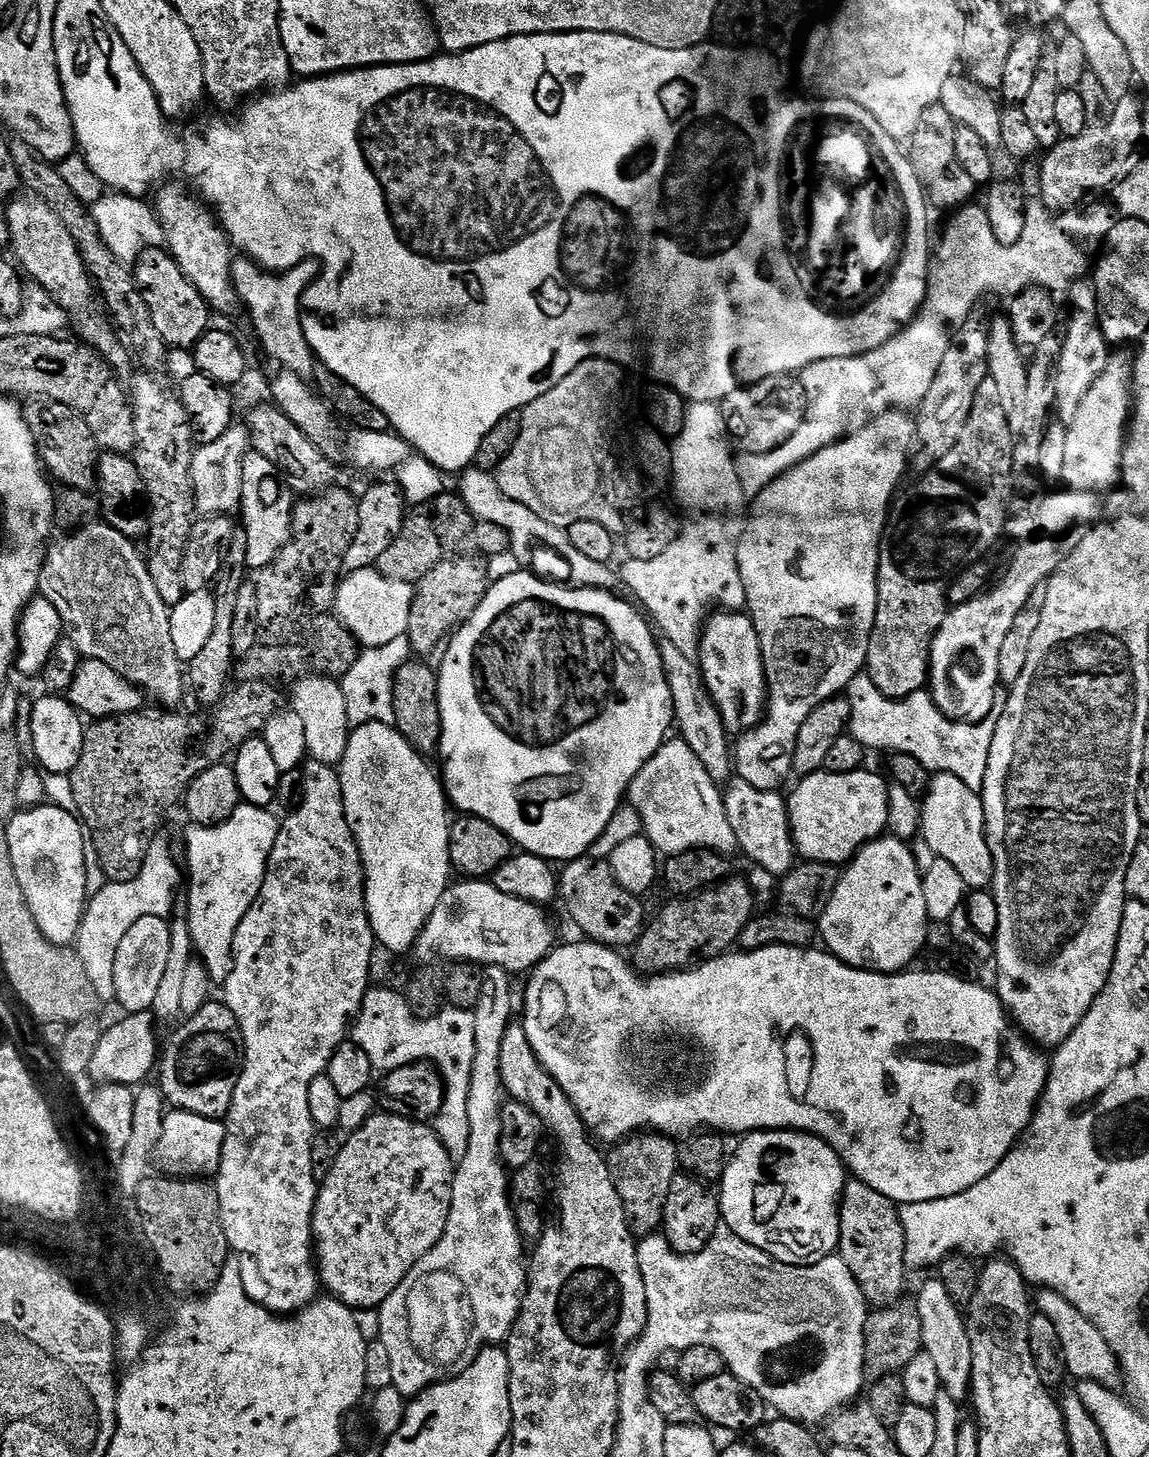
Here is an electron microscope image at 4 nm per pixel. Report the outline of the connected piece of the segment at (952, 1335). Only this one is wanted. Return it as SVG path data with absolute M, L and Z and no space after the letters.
M938 1278L928 1280L920 1288L914 1299L914 1307L920 1319L919 1343L922 1350L930 1354L934 1367L938 1370L938 1378L942 1385L943 1395L949 1396L953 1402L963 1405L972 1391L972 1367L974 1354L970 1350L970 1334L965 1313L946 1294L946 1286Z

